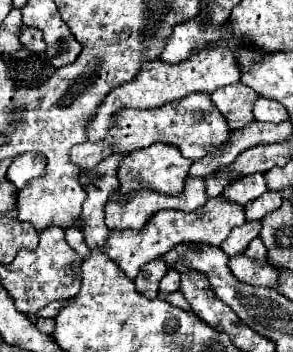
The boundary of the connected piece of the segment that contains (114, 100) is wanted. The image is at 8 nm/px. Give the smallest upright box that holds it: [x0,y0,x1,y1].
[87,41,241,141]

